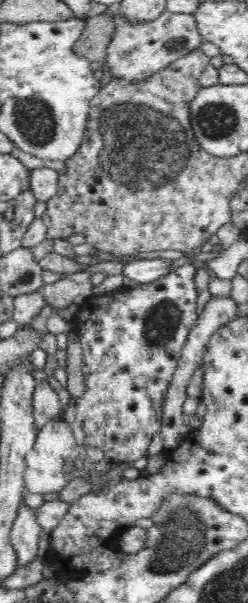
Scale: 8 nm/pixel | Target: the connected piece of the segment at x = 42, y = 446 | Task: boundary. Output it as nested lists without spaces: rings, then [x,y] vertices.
[[[62,418],[51,419],[38,431],[33,451],[26,456],[24,484],[26,491],[43,496],[45,502],[60,500],[59,493],[70,476],[65,474],[65,461],[75,455],[77,441],[69,424]]]

